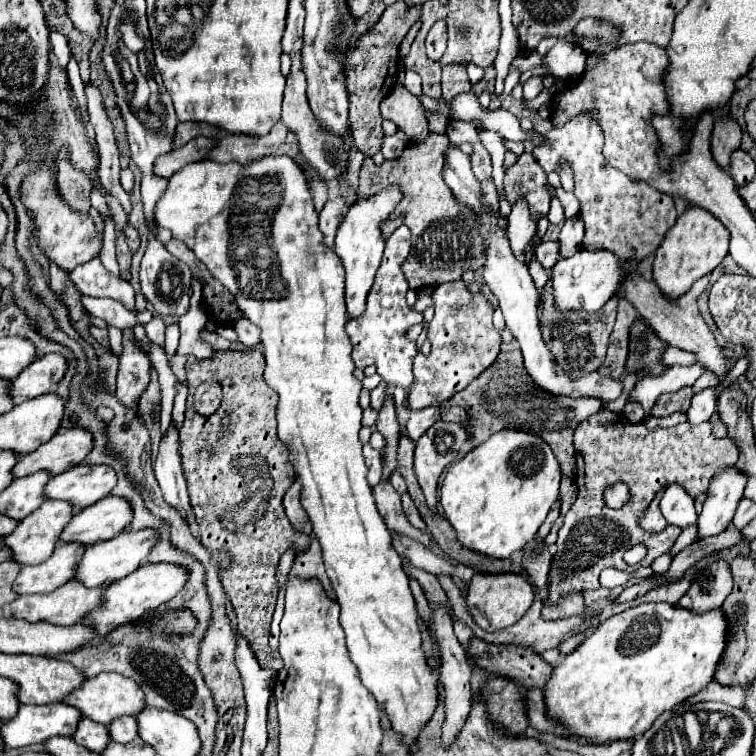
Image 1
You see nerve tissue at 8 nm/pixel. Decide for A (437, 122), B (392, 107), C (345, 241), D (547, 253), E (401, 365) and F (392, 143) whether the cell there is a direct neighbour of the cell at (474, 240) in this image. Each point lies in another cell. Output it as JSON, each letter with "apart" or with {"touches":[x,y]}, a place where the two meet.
{"A":{"touches":[437,134]},"B":{"touches":[422,140]},"C":{"touches":[391,211]},"D":"apart","E":{"touches":[408,252]},"F":{"touches":[401,153]}}

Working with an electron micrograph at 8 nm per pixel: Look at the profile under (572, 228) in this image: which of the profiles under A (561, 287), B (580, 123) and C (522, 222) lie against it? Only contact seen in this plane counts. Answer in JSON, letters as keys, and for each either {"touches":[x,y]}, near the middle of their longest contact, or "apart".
{"A":{"touches":[572,254]},"B":{"touches":[584,229]},"C":"apart"}

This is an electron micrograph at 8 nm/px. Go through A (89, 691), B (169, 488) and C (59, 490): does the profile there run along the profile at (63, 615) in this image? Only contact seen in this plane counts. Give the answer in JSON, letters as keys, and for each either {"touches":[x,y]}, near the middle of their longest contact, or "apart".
{"A":"apart","B":"apart","C":"apart"}

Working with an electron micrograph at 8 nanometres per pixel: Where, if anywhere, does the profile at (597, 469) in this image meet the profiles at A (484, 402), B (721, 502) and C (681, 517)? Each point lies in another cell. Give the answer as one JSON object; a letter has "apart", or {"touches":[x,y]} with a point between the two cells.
{"A":{"touches":[573,437]},"B":{"touches":[715,475]},"C":{"touches":[682,487]}}

